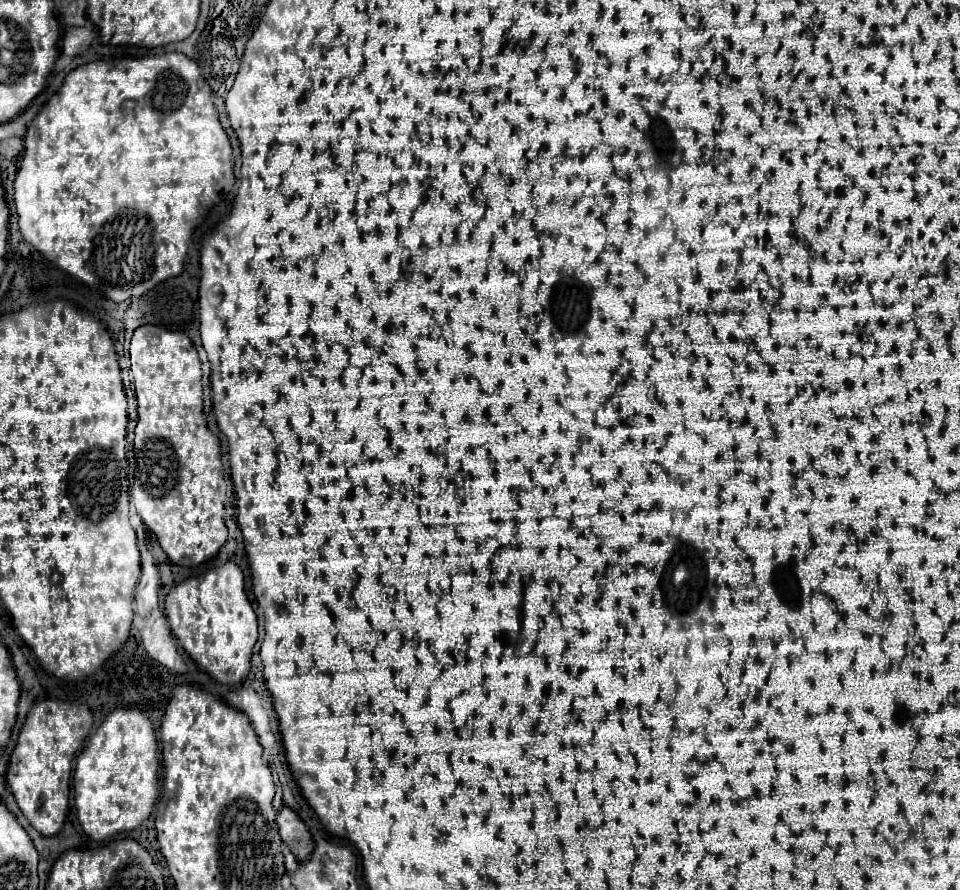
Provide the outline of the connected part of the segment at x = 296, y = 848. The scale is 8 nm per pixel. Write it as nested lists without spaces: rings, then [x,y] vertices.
[[[283,805],[277,815],[277,827],[279,827],[281,839],[289,845],[291,853],[299,861],[305,861],[311,855],[315,845],[313,845],[311,833],[307,831],[307,825],[301,821],[301,817],[291,807]]]

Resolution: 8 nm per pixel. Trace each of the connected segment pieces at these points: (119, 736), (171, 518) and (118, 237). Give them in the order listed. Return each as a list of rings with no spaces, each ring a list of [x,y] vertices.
[[[113,709],[99,729],[89,739],[89,745],[77,757],[77,767],[73,775],[73,793],[75,793],[75,807],[77,817],[83,831],[95,839],[105,841],[111,835],[127,829],[139,827],[151,813],[159,787],[157,787],[157,773],[159,773],[159,759],[157,759],[157,737],[153,725],[147,725],[147,717],[137,709]]]
[[[141,325],[135,329],[131,337],[129,355],[131,355],[135,393],[137,393],[137,397],[133,395],[135,400],[132,400],[132,403],[134,401],[137,405],[139,401],[139,409],[129,408],[129,395],[126,395],[127,441],[129,441],[129,451],[132,448],[134,450],[135,430],[134,452],[137,459],[133,476],[127,477],[127,481],[133,480],[129,487],[129,496],[131,495],[133,505],[141,515],[143,523],[151,533],[155,533],[161,549],[167,553],[171,563],[181,567],[193,567],[213,557],[227,539],[227,527],[225,527],[227,485],[223,479],[219,439],[207,429],[207,423],[203,419],[203,385],[201,385],[203,371],[199,353],[193,347],[191,339],[181,331],[171,331],[161,325]]]
[[[163,53],[163,55],[124,56],[85,63],[67,73],[63,85],[49,97],[35,119],[29,123],[23,139],[21,167],[15,175],[15,207],[19,215],[19,229],[27,243],[31,243],[45,259],[71,273],[85,285],[101,291],[115,303],[141,297],[157,283],[175,277],[183,271],[183,259],[187,253],[189,237],[197,223],[205,217],[207,209],[221,201],[223,193],[235,183],[233,175],[233,149],[225,129],[219,123],[209,83],[201,77],[199,65],[185,53]]]

